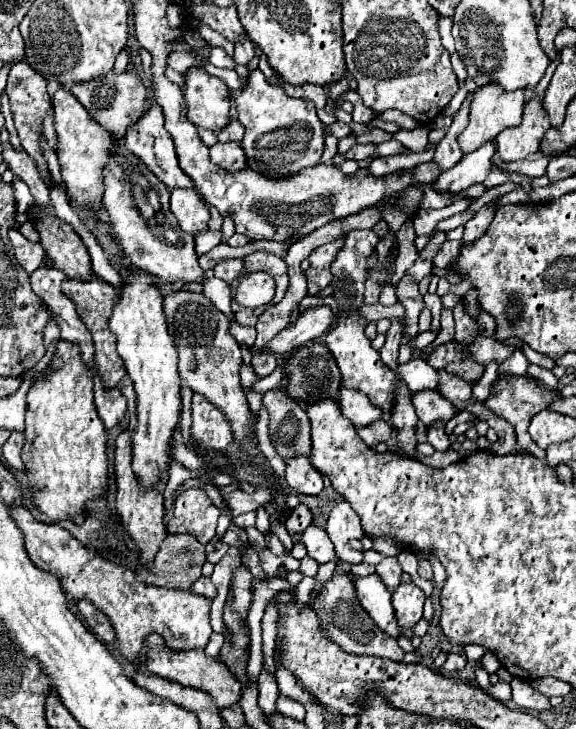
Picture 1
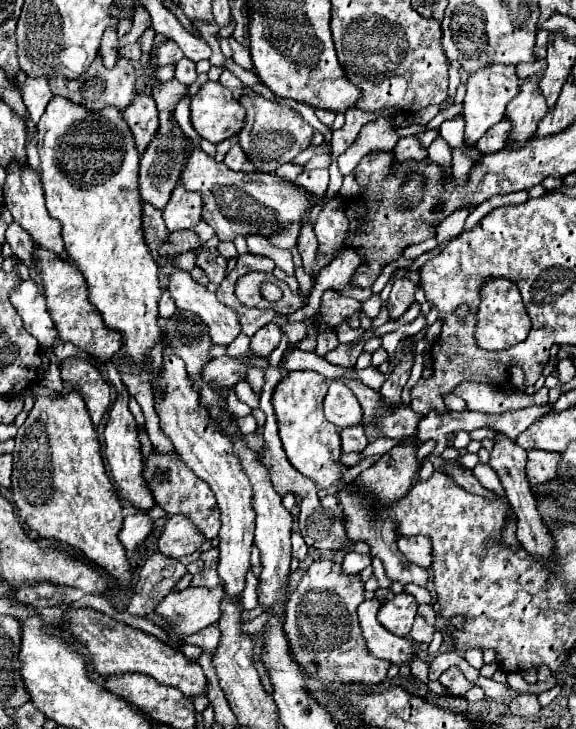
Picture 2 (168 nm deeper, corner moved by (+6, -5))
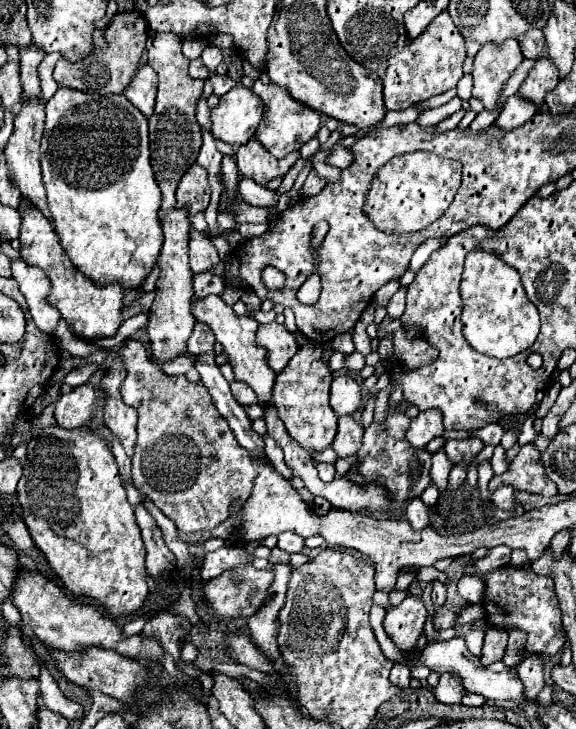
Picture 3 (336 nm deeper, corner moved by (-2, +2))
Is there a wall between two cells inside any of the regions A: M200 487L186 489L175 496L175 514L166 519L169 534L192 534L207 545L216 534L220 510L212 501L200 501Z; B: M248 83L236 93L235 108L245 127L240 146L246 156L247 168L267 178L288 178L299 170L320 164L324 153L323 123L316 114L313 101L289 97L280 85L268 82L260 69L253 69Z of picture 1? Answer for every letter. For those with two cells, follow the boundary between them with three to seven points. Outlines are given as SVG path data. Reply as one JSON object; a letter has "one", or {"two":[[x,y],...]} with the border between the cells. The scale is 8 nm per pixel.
{"A":"one","B":"one"}

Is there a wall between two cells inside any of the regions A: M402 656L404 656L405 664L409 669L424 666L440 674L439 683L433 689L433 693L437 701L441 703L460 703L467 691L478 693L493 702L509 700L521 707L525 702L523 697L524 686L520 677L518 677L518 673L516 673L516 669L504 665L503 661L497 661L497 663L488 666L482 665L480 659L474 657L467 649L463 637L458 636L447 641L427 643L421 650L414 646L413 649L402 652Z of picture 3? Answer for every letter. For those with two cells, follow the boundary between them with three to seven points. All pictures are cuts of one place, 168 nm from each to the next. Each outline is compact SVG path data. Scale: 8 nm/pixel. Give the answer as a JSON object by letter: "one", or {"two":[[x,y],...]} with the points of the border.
{"A":{"two":[[440,674],[446,671],[454,673],[467,690]]}}

